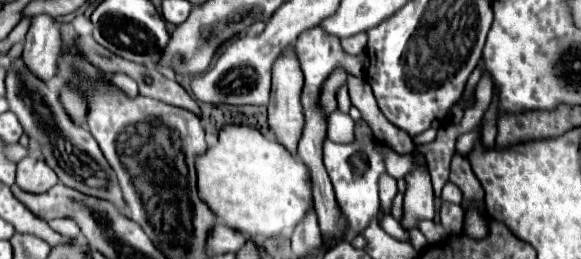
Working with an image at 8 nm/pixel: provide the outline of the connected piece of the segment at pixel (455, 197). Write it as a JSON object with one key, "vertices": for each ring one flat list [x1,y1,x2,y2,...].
{"vertices":[[446,182,444,190,442,190,442,200,460,204,460,202,462,202,462,192,460,192,460,188,456,188,456,184,452,184,452,182]]}

